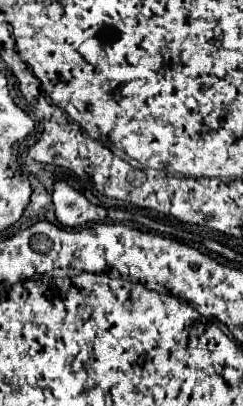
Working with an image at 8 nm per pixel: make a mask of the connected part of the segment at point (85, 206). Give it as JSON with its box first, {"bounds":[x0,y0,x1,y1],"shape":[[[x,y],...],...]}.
{"bounds":[51,180,107,228],"shape":[[[63,180],[55,182],[51,198],[53,198],[57,220],[69,228],[83,226],[89,222],[101,222],[107,216],[106,209],[89,202],[81,192],[71,188]]]}

